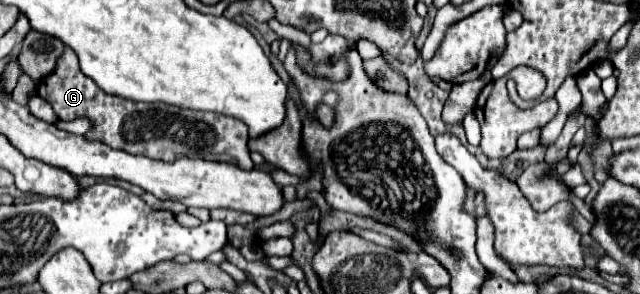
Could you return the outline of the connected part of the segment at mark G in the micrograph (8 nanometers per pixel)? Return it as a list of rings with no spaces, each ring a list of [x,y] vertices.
[[[65,48],[57,62],[57,68],[37,84],[37,94],[45,98],[59,120],[87,118],[91,130],[87,140],[99,140],[111,148],[147,156],[153,160],[175,160],[179,156],[195,156],[203,160],[219,160],[235,164],[243,170],[253,170],[255,164],[249,158],[247,126],[241,120],[219,116],[213,112],[179,110],[169,104],[145,104],[121,100],[105,94],[93,80],[87,80],[79,70],[79,62],[71,48]]]

